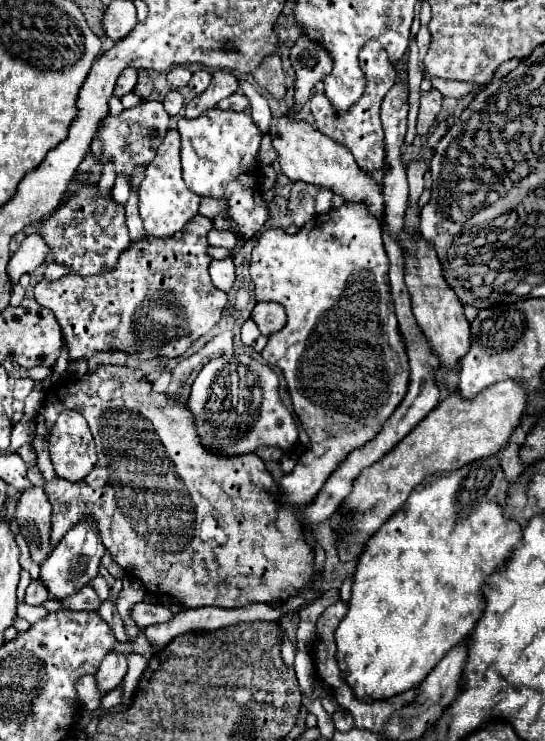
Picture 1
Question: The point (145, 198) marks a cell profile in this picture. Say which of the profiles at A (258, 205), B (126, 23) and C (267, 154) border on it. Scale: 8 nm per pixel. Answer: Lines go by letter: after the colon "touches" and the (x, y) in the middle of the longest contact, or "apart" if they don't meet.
A: touches (181, 169)
B: apart
C: apart

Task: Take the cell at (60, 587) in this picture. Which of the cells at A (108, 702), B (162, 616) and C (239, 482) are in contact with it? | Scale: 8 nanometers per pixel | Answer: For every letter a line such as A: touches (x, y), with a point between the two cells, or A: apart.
A: apart
B: apart
C: touches (96, 527)

